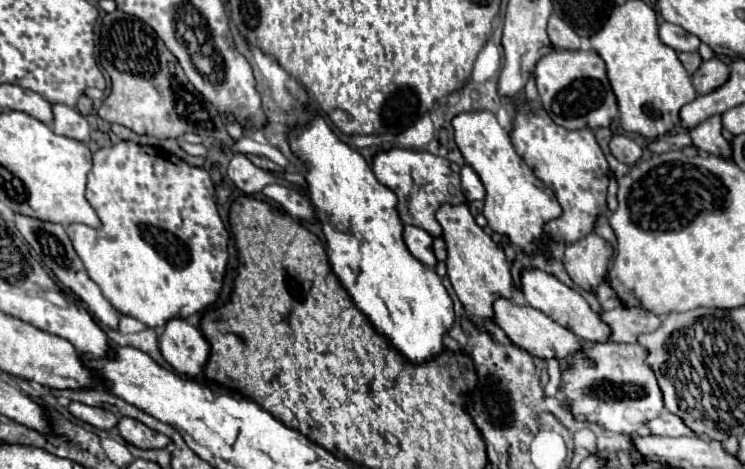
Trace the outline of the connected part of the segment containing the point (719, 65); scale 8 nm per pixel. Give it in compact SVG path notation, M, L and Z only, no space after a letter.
M713 57L709 61L703 61L691 79L697 95L703 95L721 87L727 81L727 77L729 77L729 67L721 59Z

